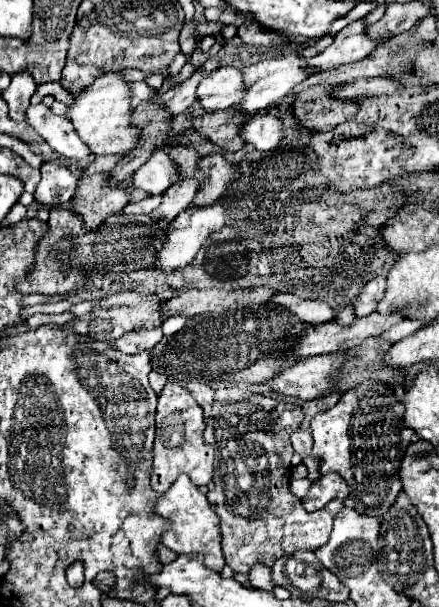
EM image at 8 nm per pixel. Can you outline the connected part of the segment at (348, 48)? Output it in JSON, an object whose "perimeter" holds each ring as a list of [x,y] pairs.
{"perimeter":[[[354,21],[346,29],[342,29],[334,37],[334,43],[328,45],[320,55],[308,59],[308,63],[316,71],[326,71],[338,65],[356,63],[366,55],[370,55],[376,47],[378,47],[378,41],[372,41],[366,37],[362,21]]]}

